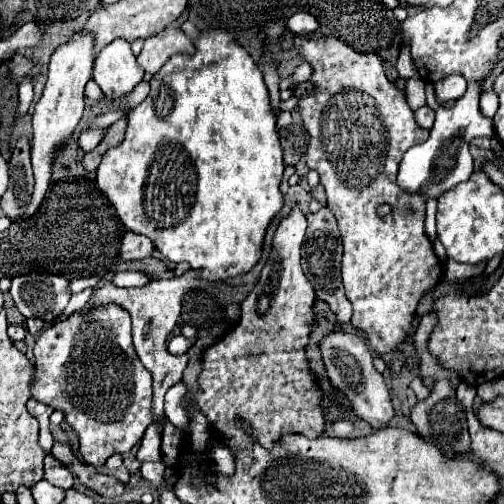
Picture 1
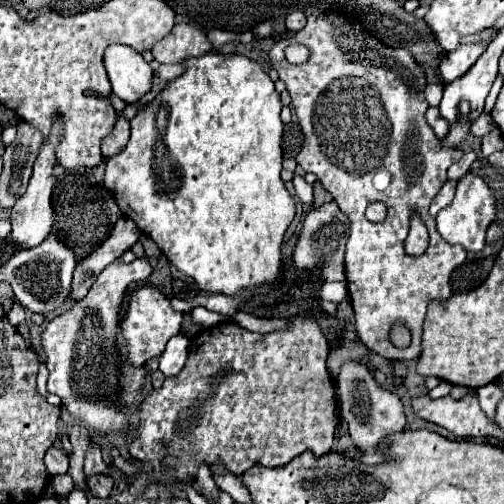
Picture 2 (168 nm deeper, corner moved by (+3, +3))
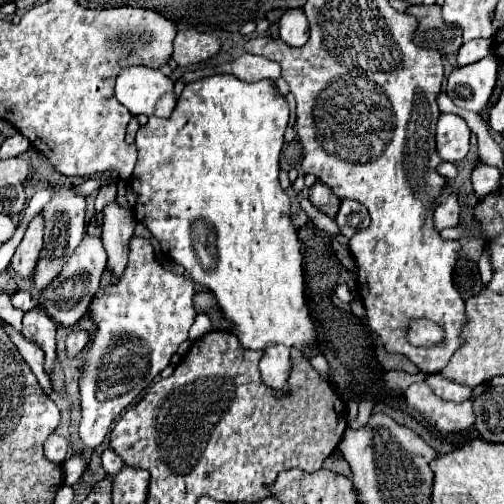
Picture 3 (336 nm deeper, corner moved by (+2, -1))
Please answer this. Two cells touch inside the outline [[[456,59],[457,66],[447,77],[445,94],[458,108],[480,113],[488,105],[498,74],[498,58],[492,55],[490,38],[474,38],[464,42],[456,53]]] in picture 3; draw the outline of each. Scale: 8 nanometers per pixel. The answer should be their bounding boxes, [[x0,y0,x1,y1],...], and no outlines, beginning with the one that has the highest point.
[[456,38,492,67],[447,54,498,113]]

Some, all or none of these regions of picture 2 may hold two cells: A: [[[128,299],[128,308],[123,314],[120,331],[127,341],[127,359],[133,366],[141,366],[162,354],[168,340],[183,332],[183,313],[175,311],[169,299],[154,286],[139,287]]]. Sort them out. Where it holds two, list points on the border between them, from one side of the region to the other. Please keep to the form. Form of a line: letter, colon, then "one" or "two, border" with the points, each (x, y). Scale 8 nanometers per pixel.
A: one

